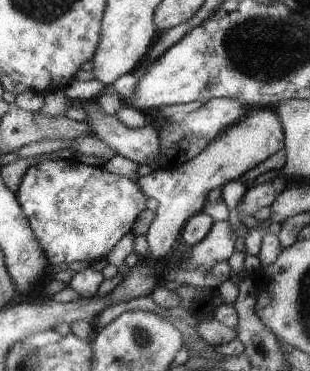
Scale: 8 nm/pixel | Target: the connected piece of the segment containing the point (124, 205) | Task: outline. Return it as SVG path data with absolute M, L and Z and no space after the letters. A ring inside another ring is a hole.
M74 159L40 161L25 173L16 197L53 266L106 259L113 247L132 233L149 201L130 177Z

